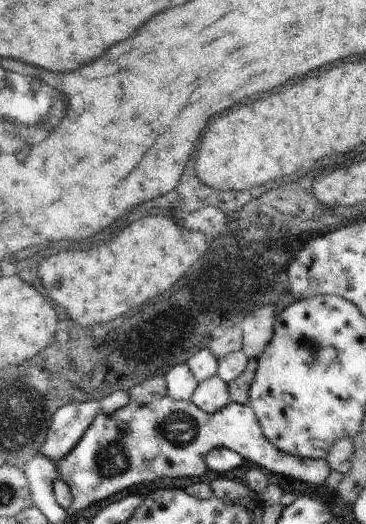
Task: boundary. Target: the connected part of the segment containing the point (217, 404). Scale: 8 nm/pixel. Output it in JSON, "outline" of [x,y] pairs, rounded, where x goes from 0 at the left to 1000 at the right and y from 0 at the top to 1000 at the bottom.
{"outline":[[[587,714],[582,721],[549,729],[549,733],[527,744],[516,767],[527,767],[538,779],[560,782],[566,790],[587,790],[587,786],[609,782],[609,775],[626,771],[626,740],[620,740],[620,733]]]}

